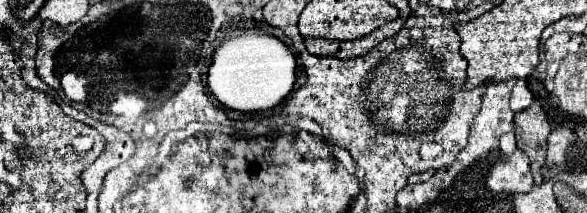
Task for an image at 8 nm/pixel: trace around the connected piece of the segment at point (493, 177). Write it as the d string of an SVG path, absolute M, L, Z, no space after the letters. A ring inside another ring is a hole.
M514 150L512 156L496 162L486 178L486 186L494 192L530 192L534 186L530 174L530 160L522 150Z

